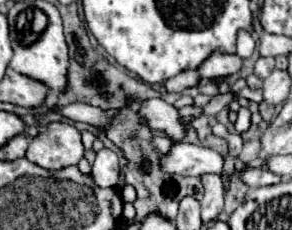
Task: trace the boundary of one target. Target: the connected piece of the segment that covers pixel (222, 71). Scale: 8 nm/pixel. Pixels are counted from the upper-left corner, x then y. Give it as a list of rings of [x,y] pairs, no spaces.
[[[215,51],[211,57],[207,57],[199,65],[199,73],[201,73],[201,77],[207,77],[207,79],[221,79],[221,77],[235,75],[241,69],[241,63],[243,63],[243,59],[239,55]]]

